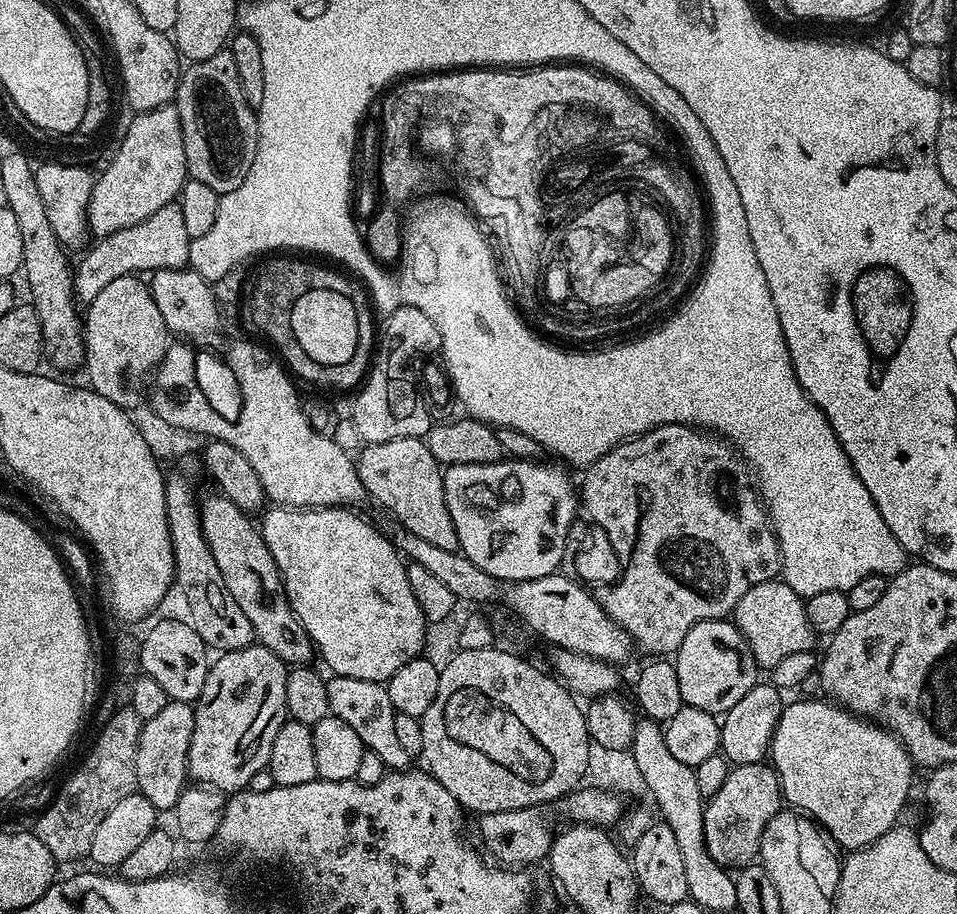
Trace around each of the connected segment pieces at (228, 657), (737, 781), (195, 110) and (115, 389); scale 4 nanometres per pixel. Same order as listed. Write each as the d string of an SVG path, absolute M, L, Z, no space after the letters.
M253 642L247 648L219 653L211 661L202 694L194 702L194 734L188 751L188 775L197 785L217 788L231 794L248 788L254 774L265 771L270 758L270 746L288 716L286 678L289 669L269 648Z
M767 763L741 764L729 771L726 782L722 782L722 790L714 794L704 805L704 844L717 864L725 866L743 866L760 851L760 839L777 812L782 808L780 777L774 767Z
M222 50L205 60L189 63L181 71L174 107L180 115L189 177L198 182L206 182L210 190L221 194L238 190L246 174L250 174L250 166L254 162L258 126L257 113L246 102L246 98L242 98L242 86L238 82L238 66L234 66L231 51Z
M139 275L114 278L102 286L98 298L87 305L84 325L83 371L88 371L87 383L93 392L110 398L119 408L133 410L145 403L150 381L170 343L168 324L162 322L158 302L154 302L151 287Z

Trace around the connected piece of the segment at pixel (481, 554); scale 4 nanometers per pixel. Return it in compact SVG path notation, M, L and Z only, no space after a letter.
M575 487L564 492L564 508L556 504L556 496L540 496L540 504L532 504L532 508L524 508L520 500L516 500L516 492L508 496L508 504L516 504L516 508L492 508L492 520L488 520L488 512L472 512L468 520L454 520L454 530L458 534L459 551L474 566L481 568L488 576L498 581L533 580L553 575L564 563L564 543L568 537L568 527L577 519Z

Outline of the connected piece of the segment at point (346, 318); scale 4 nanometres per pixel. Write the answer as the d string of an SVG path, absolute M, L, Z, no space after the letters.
M321 286L303 292L292 304L290 314L290 326L298 346L302 346L302 350L306 350L314 362L327 368L345 364L354 358L354 350L358 346L358 330L362 326L355 302L338 289L336 286Z

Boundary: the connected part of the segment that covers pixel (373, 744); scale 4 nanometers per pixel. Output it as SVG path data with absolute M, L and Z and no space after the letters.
M333 675L331 679L327 681L329 713L342 718L342 722L346 722L346 726L355 730L358 738L362 738L365 749L378 754L378 758L382 758L385 769L407 769L410 758L406 754L406 750L402 750L402 746L394 734L394 718L397 710L390 702L387 687L378 680L346 678L337 675Z

